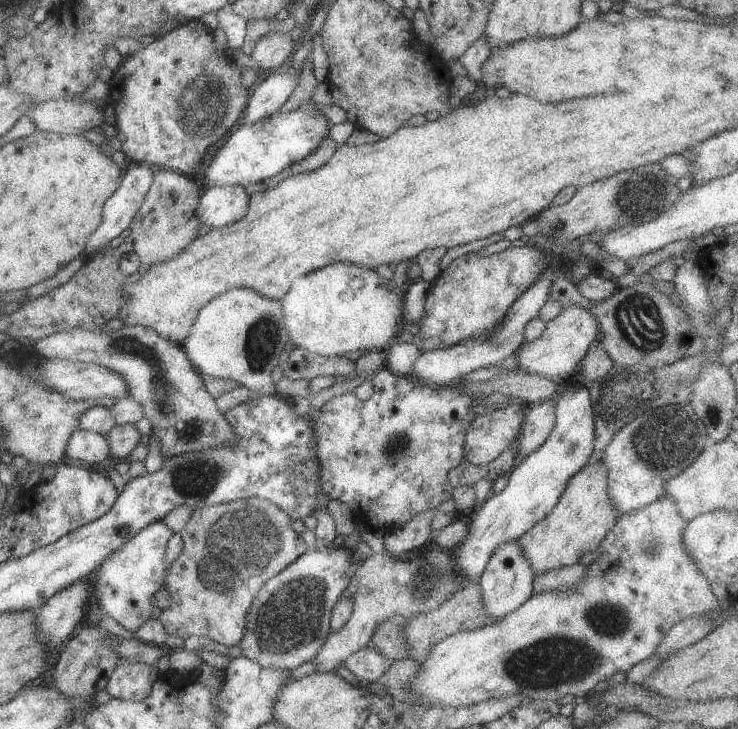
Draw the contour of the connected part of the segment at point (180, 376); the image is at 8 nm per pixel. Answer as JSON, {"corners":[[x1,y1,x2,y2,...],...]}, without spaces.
{"corners":[[126,325,120,330,98,332,72,329,32,343,46,360,96,363,119,372,129,384,129,396,144,407,145,417,153,426,152,436,160,438,163,458,233,443,232,425,218,408,215,398,208,393,202,374,194,368,184,346,160,336,153,328]]}

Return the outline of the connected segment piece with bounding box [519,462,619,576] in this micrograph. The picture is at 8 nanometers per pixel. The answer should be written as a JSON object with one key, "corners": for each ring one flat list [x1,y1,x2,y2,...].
{"corners":[[602,462,584,465,570,478,554,510,519,538,535,576,550,569,575,565,580,557,599,549,619,517,619,510,608,492,608,481,609,472]]}

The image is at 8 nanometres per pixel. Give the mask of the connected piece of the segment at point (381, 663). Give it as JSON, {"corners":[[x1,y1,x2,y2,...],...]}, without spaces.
{"corners":[[370,644,358,649,358,652,351,654,345,660,349,672,356,674,364,684,382,680,392,663,393,661,387,659,378,647]]}

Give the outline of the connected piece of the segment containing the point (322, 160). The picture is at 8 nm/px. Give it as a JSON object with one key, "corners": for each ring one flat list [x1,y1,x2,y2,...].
{"corners":[[326,137,321,145,318,147,318,150,315,150,313,153,308,155,302,162,295,163,294,165,290,165,288,168,285,168,282,172,279,172,276,176,270,177,266,179,264,182,264,186,266,188,274,188,274,186,278,186,282,180,289,179,290,177,296,176,296,174,304,174,304,172,312,172,312,170,316,170,316,168,320,168,320,166,324,166,336,149,338,148,338,144,331,137]]}

